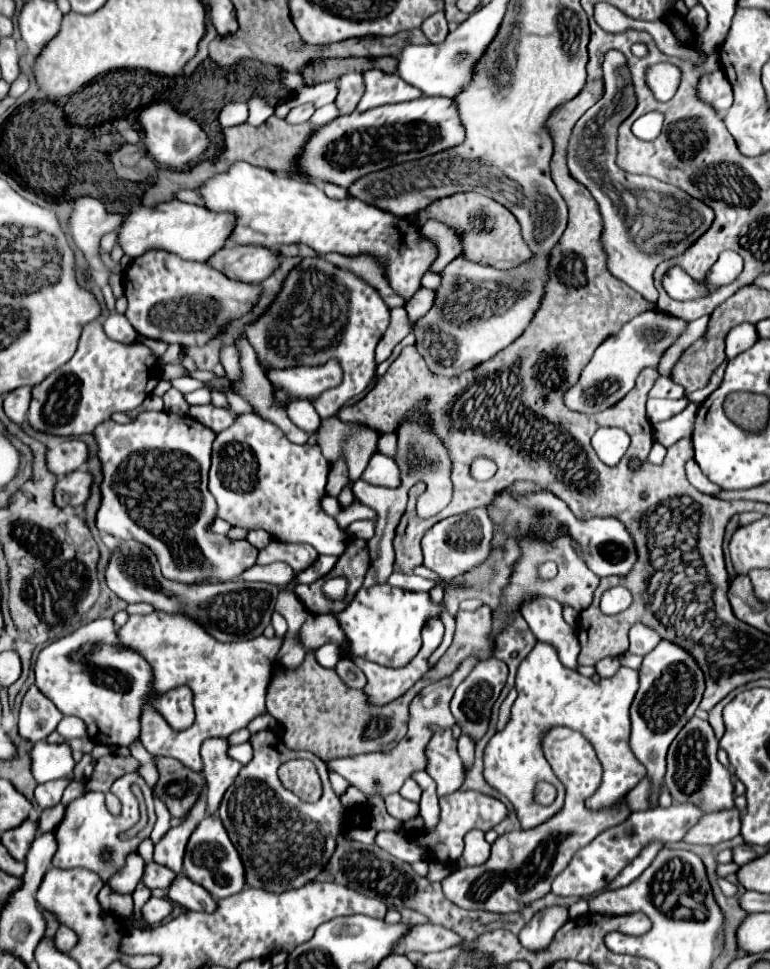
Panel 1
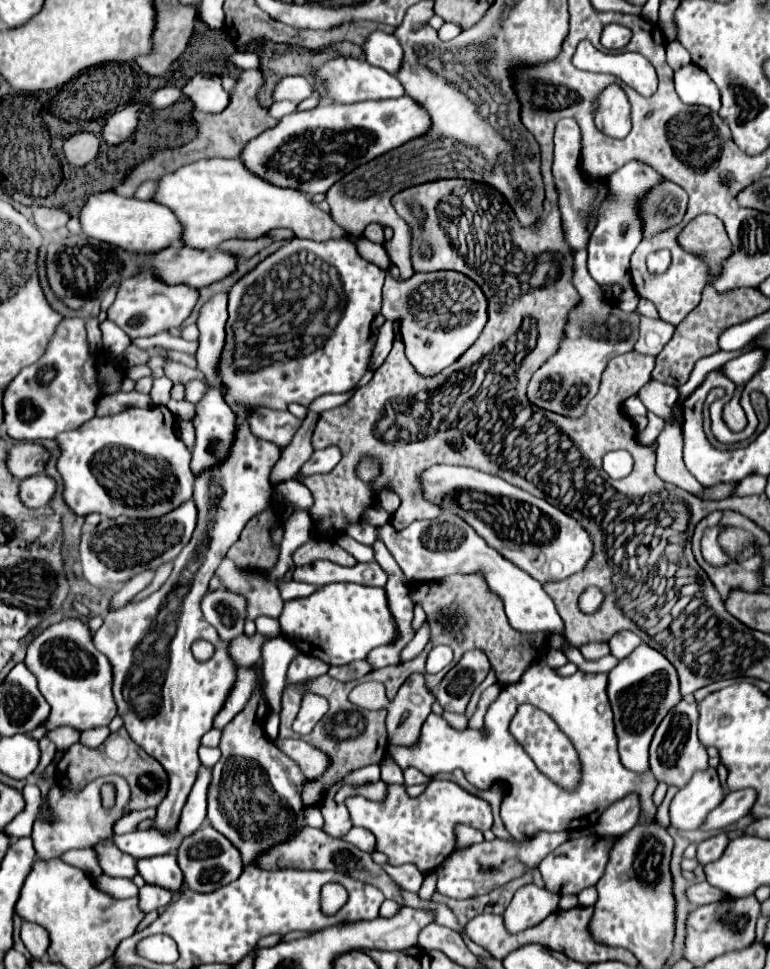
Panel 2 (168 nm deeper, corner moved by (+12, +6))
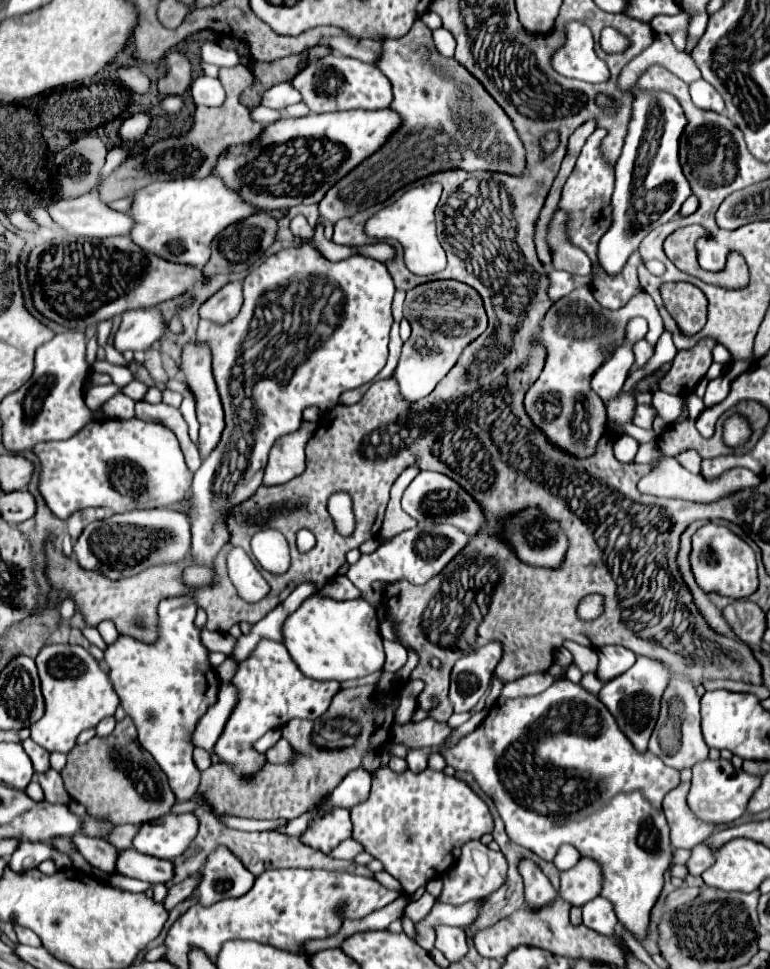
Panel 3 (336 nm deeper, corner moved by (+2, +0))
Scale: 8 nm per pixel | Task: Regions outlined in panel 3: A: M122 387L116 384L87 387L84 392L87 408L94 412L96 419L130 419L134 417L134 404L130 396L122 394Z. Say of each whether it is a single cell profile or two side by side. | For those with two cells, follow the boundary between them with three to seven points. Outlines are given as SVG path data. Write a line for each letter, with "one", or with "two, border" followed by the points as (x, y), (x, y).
A: two, border (121, 393), (115, 393), (94, 412)

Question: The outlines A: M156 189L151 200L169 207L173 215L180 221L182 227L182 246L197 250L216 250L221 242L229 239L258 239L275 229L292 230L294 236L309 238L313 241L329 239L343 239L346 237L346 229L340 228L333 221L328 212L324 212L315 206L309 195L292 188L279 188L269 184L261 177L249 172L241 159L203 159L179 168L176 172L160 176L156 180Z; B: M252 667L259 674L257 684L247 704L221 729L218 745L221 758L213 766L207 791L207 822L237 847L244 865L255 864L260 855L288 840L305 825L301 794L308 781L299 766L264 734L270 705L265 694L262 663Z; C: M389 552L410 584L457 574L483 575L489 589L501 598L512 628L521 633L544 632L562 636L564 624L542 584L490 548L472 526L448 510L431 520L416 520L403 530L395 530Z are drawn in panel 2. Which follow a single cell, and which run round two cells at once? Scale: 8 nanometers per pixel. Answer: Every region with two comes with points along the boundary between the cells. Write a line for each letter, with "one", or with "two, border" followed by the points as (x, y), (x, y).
A: one
B: one
C: one

